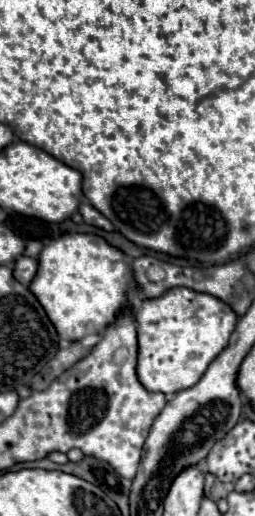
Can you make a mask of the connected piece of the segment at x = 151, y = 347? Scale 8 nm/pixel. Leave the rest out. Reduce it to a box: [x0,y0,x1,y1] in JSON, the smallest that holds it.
[137,288,237,394]

